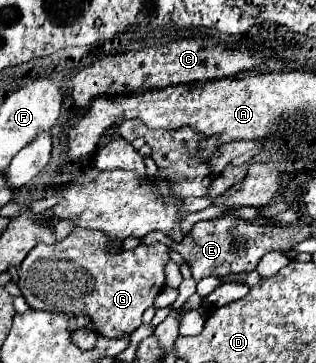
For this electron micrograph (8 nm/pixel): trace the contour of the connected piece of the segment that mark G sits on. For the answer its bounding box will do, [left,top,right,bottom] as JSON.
[19,228,171,338]

